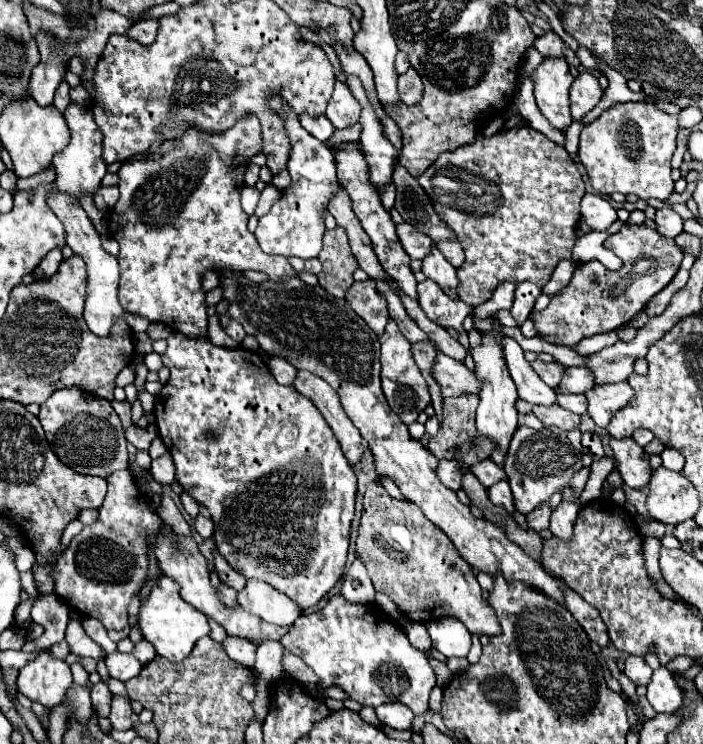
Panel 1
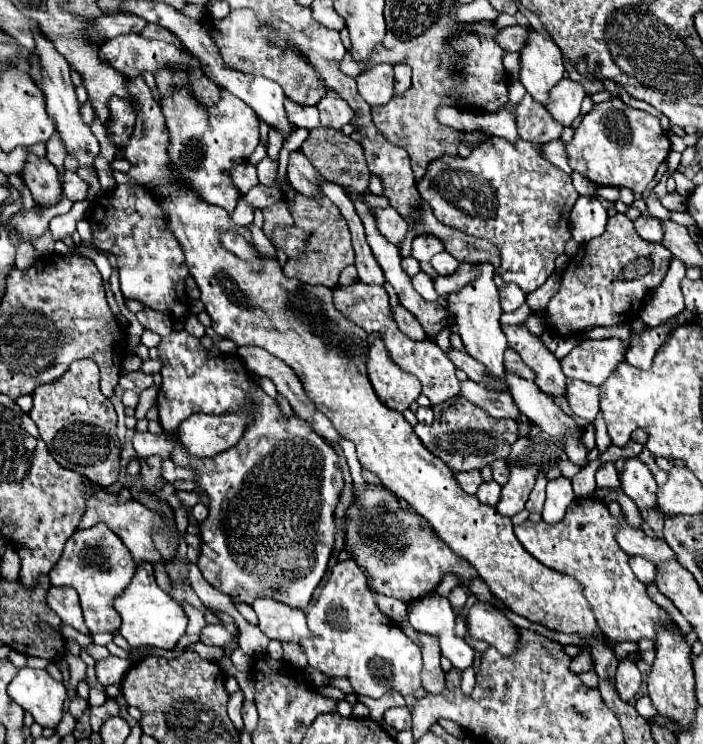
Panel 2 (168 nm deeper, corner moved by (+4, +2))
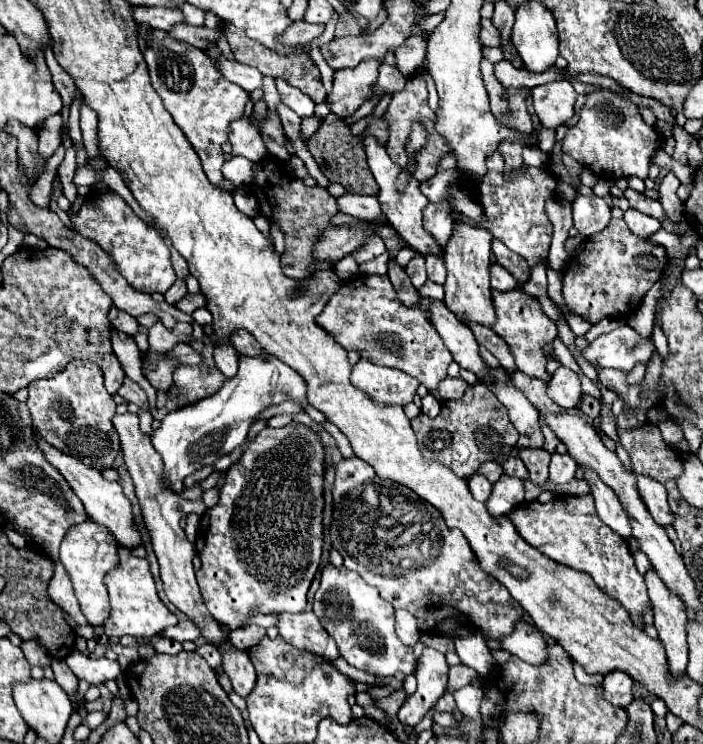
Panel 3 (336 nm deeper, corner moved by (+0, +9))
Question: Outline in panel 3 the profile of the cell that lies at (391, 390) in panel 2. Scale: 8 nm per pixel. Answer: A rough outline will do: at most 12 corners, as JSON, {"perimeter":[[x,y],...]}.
{"perimeter":[[358,360],[352,384],[374,402],[412,402],[410,374]]}

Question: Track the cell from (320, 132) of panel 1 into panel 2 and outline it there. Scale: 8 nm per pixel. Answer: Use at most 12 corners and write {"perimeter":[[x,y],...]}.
{"perimeter":[[284,101],[286,117],[296,127],[320,125],[316,107]]}

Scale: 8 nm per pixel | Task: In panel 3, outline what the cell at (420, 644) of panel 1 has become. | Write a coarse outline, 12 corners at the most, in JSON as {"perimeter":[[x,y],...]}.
{"perimeter":[[426,648],[398,720],[416,726],[444,694],[448,664]]}

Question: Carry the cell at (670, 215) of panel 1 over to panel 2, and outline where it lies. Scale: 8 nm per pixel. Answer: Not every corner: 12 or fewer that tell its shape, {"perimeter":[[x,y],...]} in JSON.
{"perimeter":[[638,217],[634,229],[650,243],[662,241],[660,221]]}

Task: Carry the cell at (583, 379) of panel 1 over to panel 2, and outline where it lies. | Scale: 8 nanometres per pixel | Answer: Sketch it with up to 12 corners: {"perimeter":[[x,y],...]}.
{"perimeter":[[622,339],[582,341],[560,363],[570,379],[602,385],[624,361]]}

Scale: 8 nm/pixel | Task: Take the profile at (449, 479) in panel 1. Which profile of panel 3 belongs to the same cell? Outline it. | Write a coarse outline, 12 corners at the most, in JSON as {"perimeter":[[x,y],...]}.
{"perimeter":[[486,462],[478,468],[478,474],[494,484],[502,476],[502,466]]}

